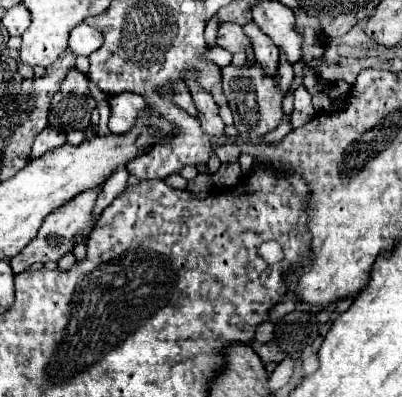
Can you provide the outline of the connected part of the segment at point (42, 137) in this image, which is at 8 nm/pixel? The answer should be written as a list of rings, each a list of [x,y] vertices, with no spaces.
[[[48,126],[48,128],[44,128],[44,130],[36,136],[30,158],[36,160],[36,158],[40,158],[40,156],[52,152],[54,148],[62,146],[64,142],[66,142],[66,134],[62,134],[62,132],[58,132],[56,128],[50,128],[50,126]]]

